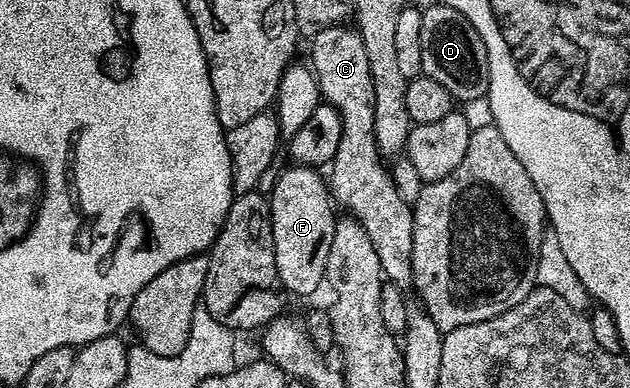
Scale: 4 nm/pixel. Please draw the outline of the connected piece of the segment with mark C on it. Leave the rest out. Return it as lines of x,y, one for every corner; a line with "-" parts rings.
326,24
317,31
310,42
310,60
314,78
325,105
334,106
340,112
342,131
340,148
328,164
330,197
342,206
349,217
354,218
368,232
376,256
380,256
383,275
393,285
403,288
413,283
412,276
412,228
414,211
401,199
391,178
387,163
376,148
374,135
374,93
372,72
368,72
368,56
364,52
364,40
357,29
346,24

